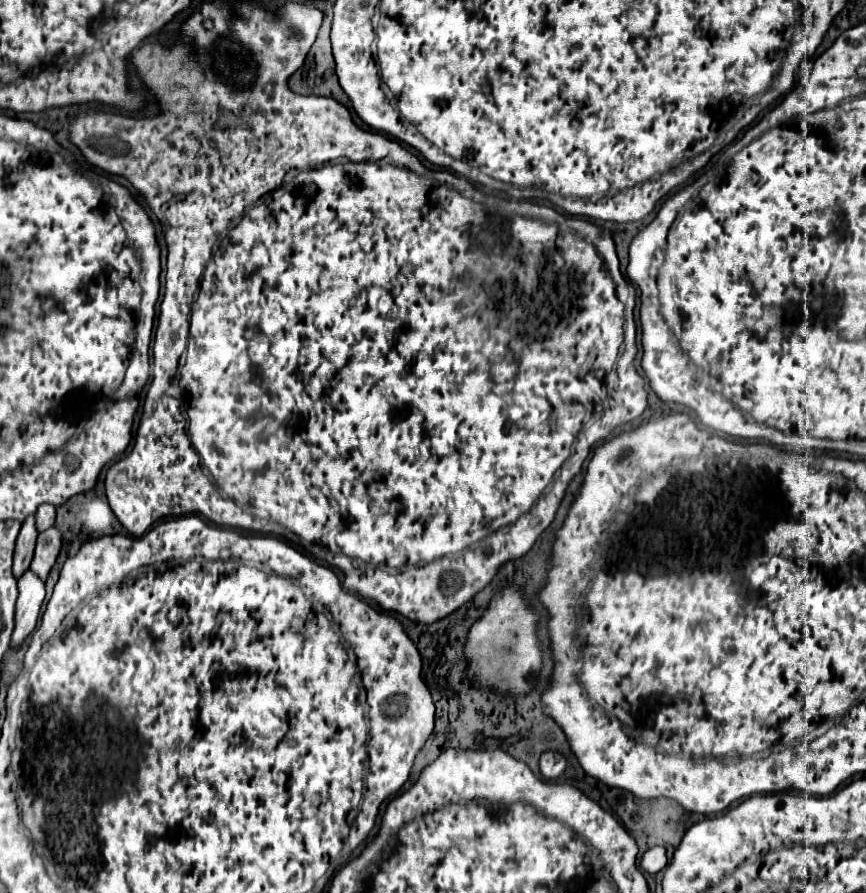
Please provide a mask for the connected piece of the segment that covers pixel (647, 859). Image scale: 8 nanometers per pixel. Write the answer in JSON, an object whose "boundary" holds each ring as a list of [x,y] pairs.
{"boundary":[[[652,847],[648,849],[644,855],[642,855],[642,861],[640,861],[640,867],[648,873],[658,873],[666,867],[666,849],[664,847]]]}

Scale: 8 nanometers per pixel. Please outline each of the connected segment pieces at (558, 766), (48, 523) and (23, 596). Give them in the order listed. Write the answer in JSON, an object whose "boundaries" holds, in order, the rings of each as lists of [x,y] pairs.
{"boundaries":[[[[546,751],[540,757],[540,773],[546,779],[558,779],[566,769],[566,759],[558,751]]],[[[48,503],[40,505],[38,511],[36,511],[36,527],[38,527],[38,531],[44,531],[44,529],[52,527],[54,517],[56,517],[56,507],[54,505],[48,505]]],[[[28,569],[18,579],[18,591],[20,595],[16,603],[16,629],[12,635],[12,645],[20,645],[34,631],[44,603],[44,581]]]]}

